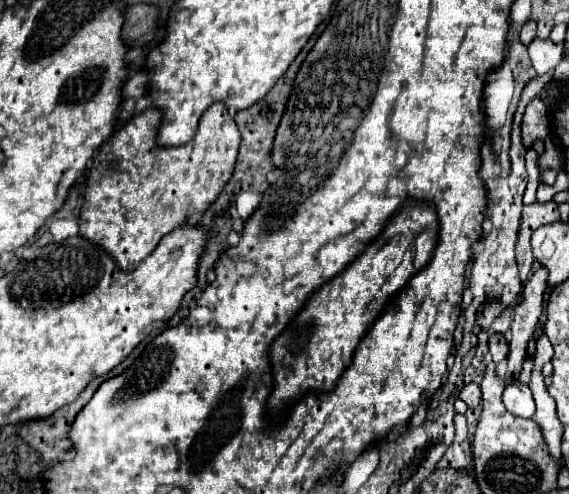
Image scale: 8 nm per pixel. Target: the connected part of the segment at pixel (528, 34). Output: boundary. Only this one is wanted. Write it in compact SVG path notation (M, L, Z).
M528 20L528 22L522 26L522 30L520 30L520 42L528 46L534 38L536 38L536 22L534 22L534 20Z

